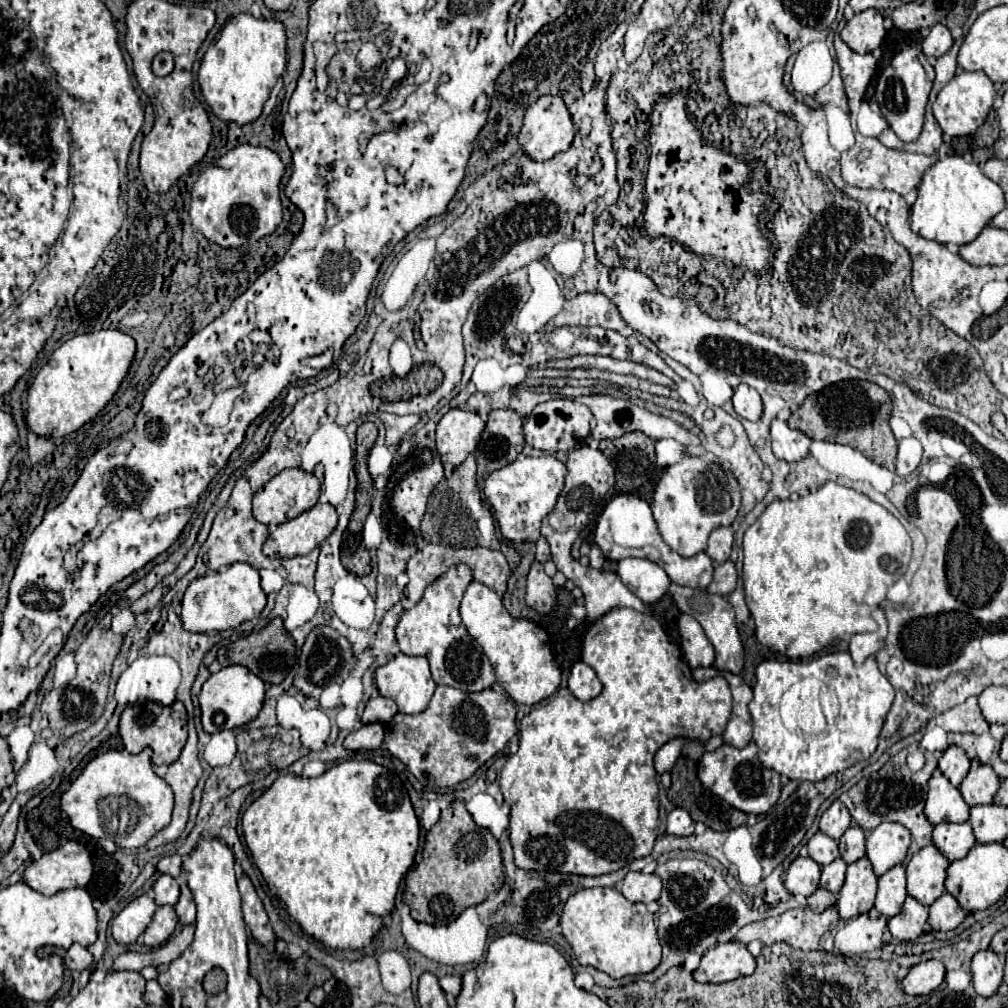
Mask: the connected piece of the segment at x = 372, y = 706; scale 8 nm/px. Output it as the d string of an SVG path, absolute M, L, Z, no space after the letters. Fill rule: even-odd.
M382 695L370 697L366 709L362 713L362 723L388 723L398 713L396 703Z

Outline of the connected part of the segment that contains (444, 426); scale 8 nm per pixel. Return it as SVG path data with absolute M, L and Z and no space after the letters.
M450 409L440 419L436 427L436 445L446 469L446 477L450 477L470 453L474 453L482 431L484 421L470 411Z

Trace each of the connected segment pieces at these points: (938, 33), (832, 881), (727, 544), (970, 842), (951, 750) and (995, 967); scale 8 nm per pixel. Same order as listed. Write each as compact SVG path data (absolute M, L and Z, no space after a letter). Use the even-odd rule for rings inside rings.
M938 23L938 25L934 25L930 29L928 37L924 39L924 55L938 59L938 57L942 57L944 53L950 51L952 43L954 43L954 39L952 39L948 27L942 25L942 23Z
M838 857L834 859L830 865L822 867L822 877L820 877L820 887L838 893L844 885L844 877L846 877L846 863Z
M730 527L716 529L716 531L710 535L710 539L708 539L708 549L706 549L706 553L708 553L708 557L710 557L712 561L724 563L724 561L728 561L728 557L730 557L732 543L734 543L734 539L732 539L732 529L730 529Z
M968 821L940 823L932 831L932 843L948 861L956 861L968 855L968 851L976 845L976 839L972 833L972 825Z
M950 745L944 755L940 757L938 761L938 769L942 771L942 775L954 785L958 787L962 783L962 779L968 775L968 769L970 769L970 759L966 757L966 753L956 747L956 745Z
M992 949L978 951L972 957L972 985L978 995L990 997L992 993L996 993L1002 983L1002 975L1004 963Z

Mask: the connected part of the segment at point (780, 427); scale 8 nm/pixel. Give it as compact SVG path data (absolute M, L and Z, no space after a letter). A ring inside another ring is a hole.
M780 419L772 421L770 435L772 435L772 451L778 459L794 463L808 455L812 439L798 429L790 429L786 421Z

